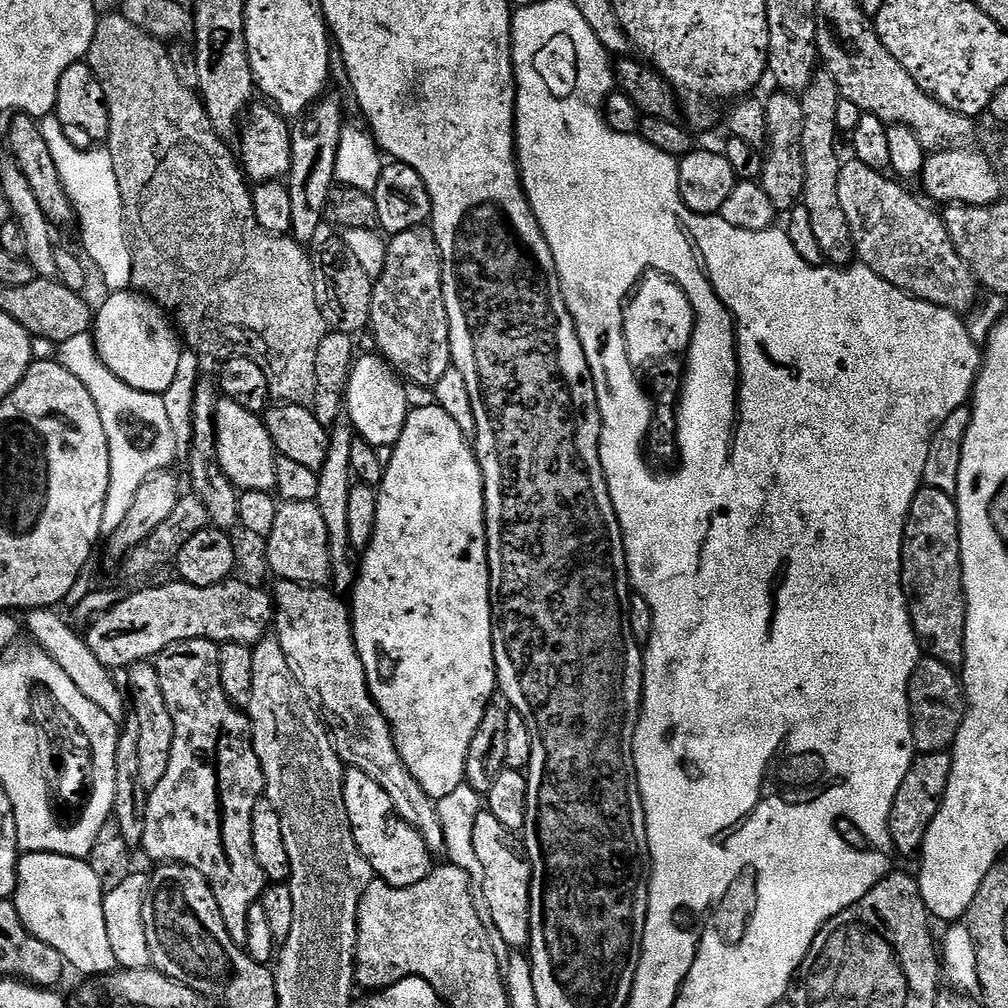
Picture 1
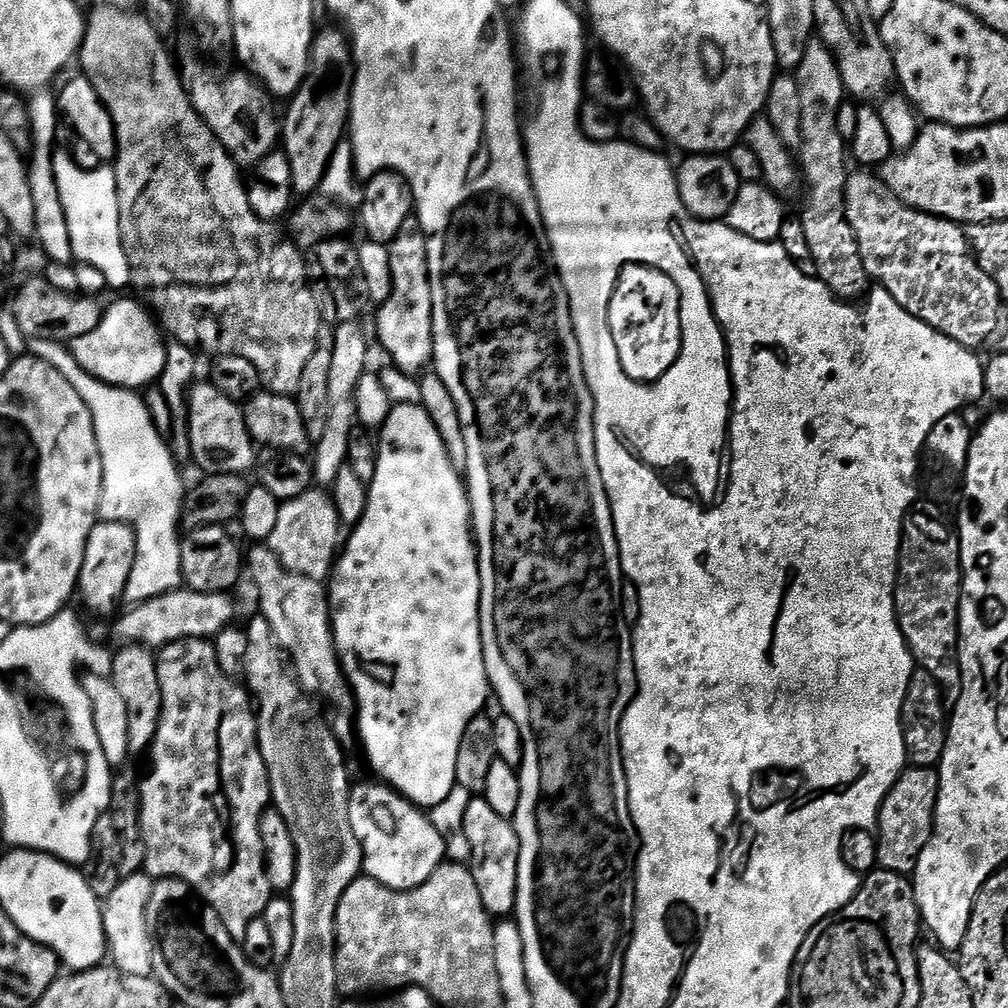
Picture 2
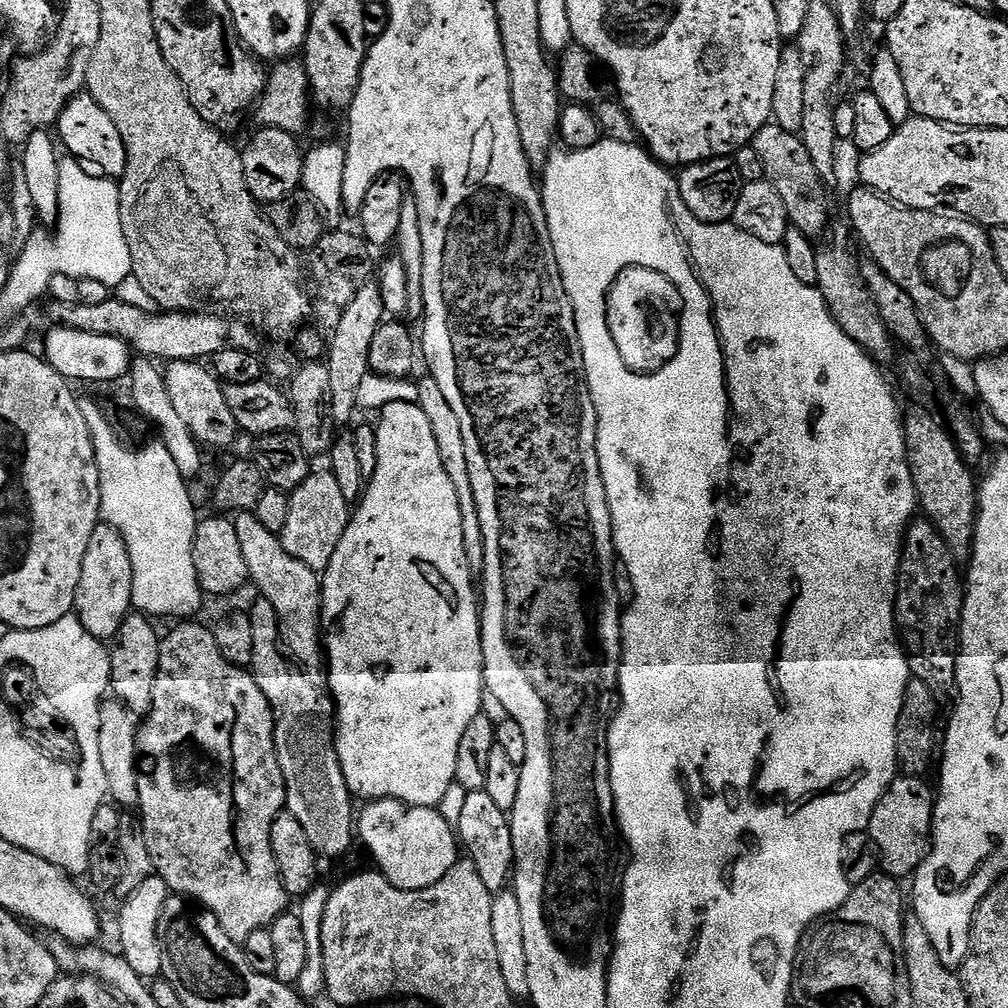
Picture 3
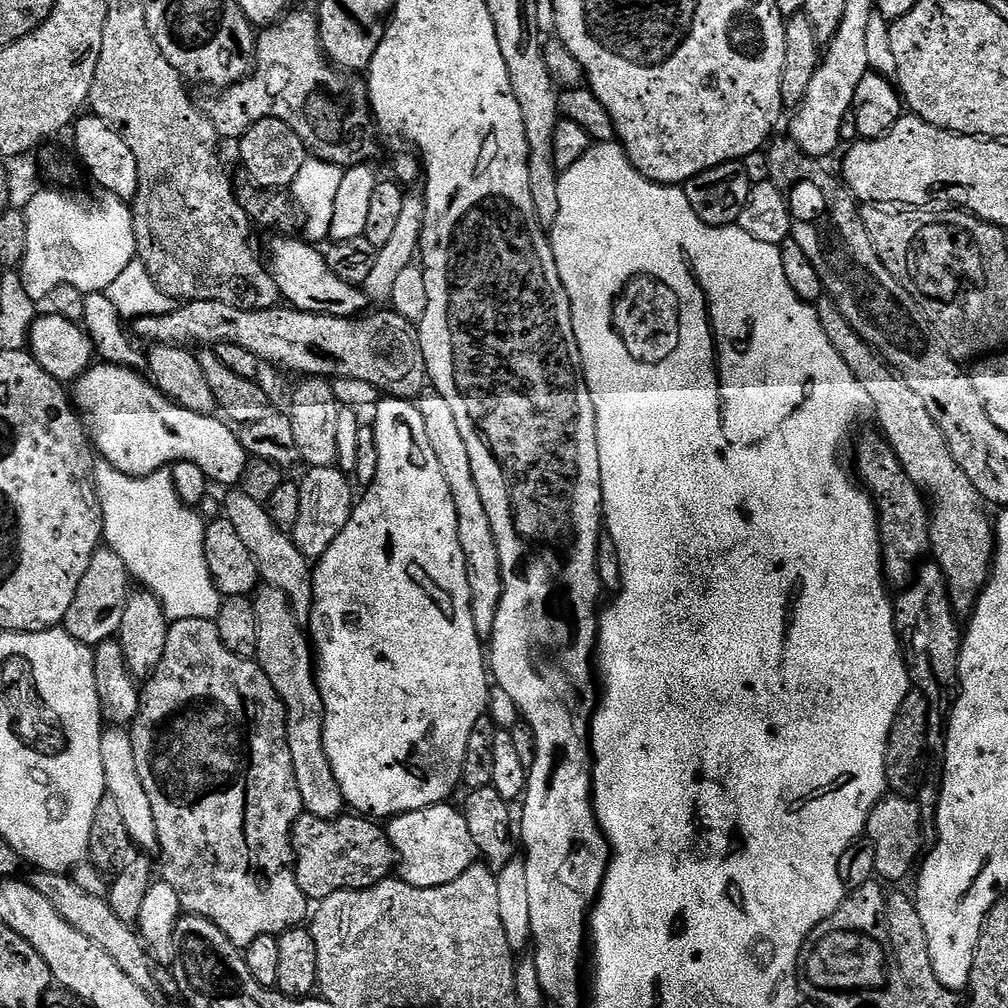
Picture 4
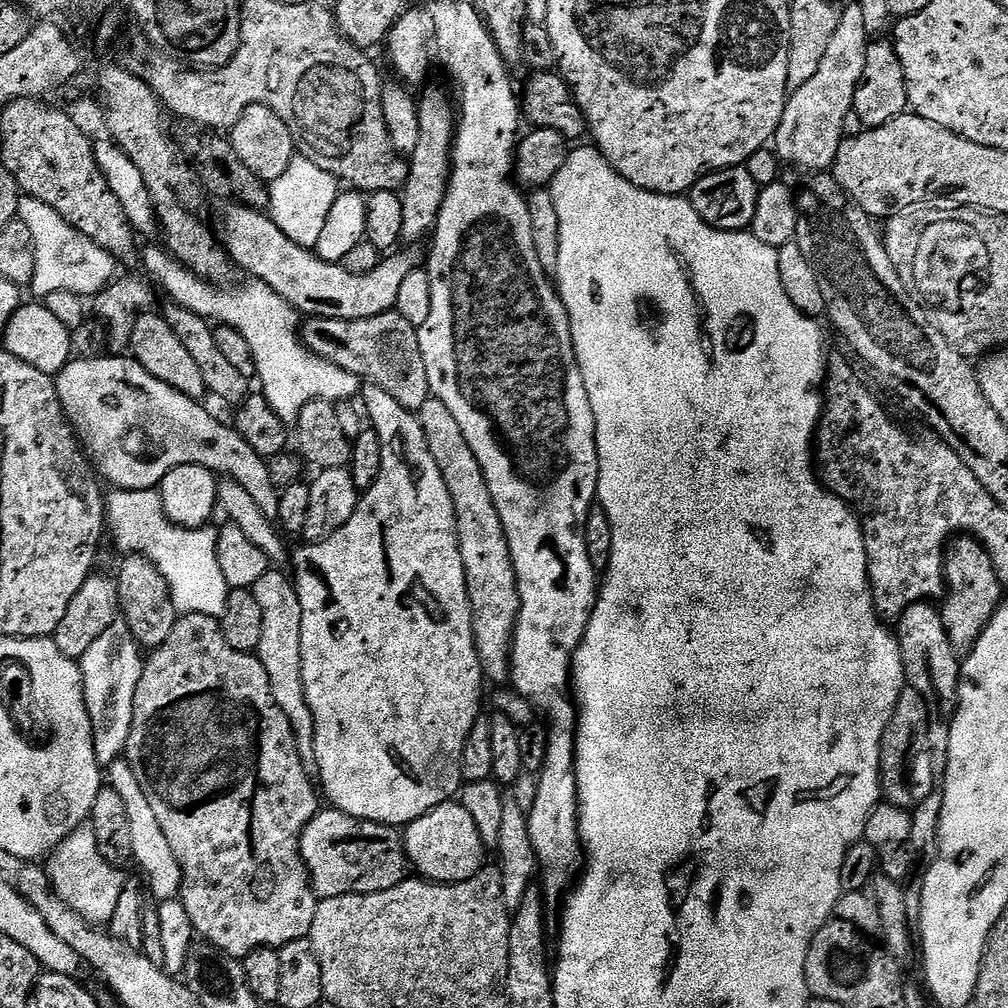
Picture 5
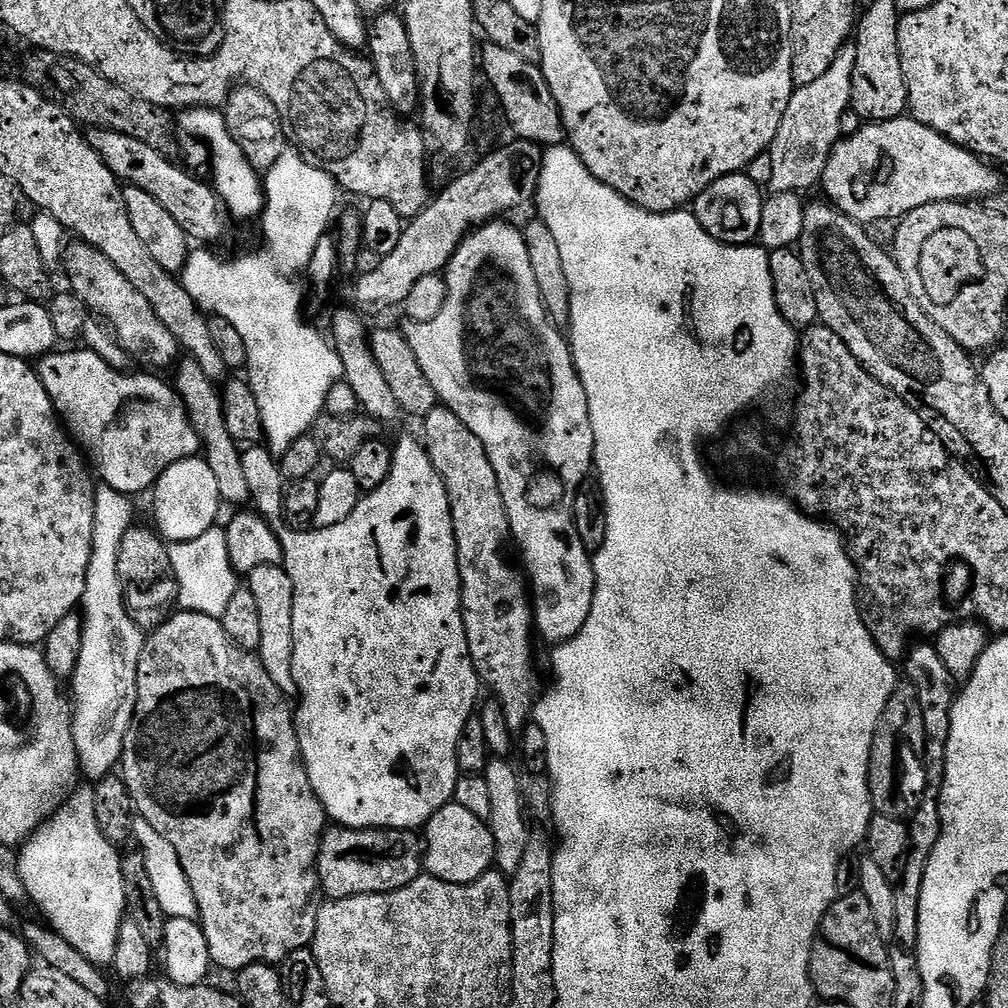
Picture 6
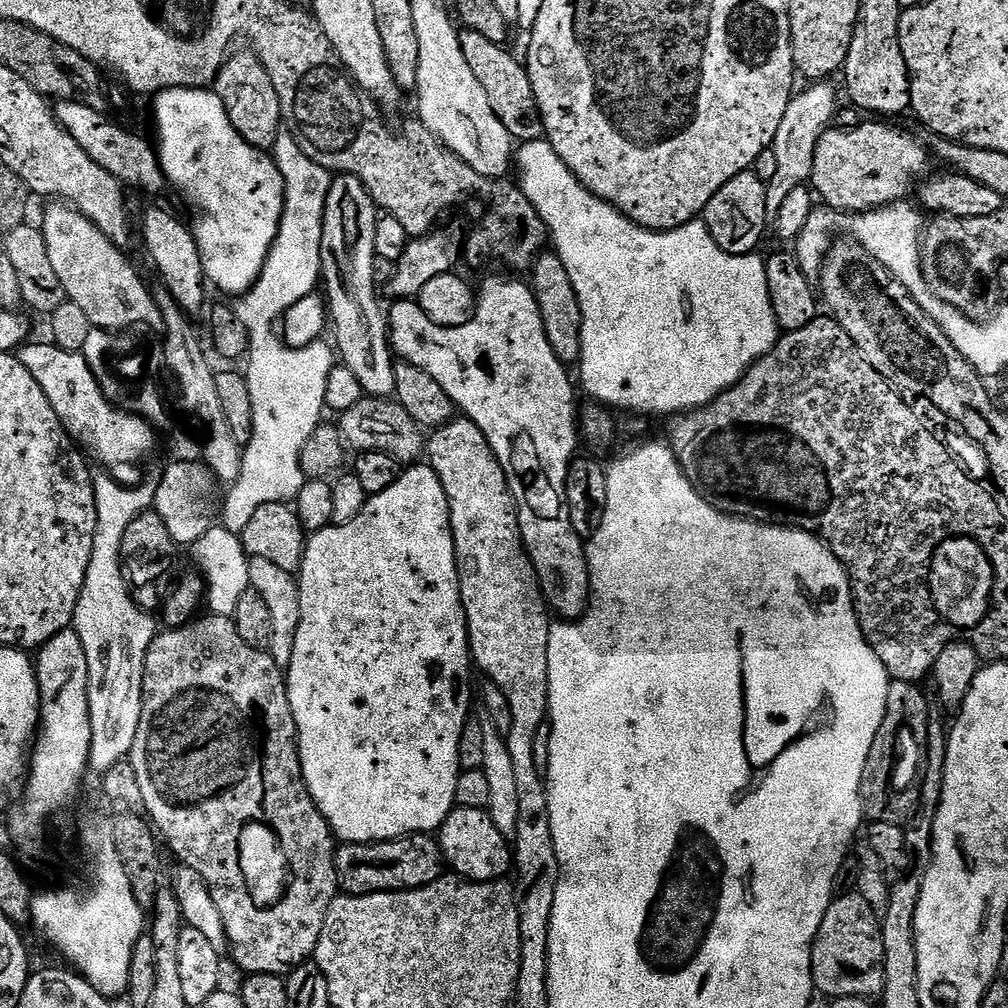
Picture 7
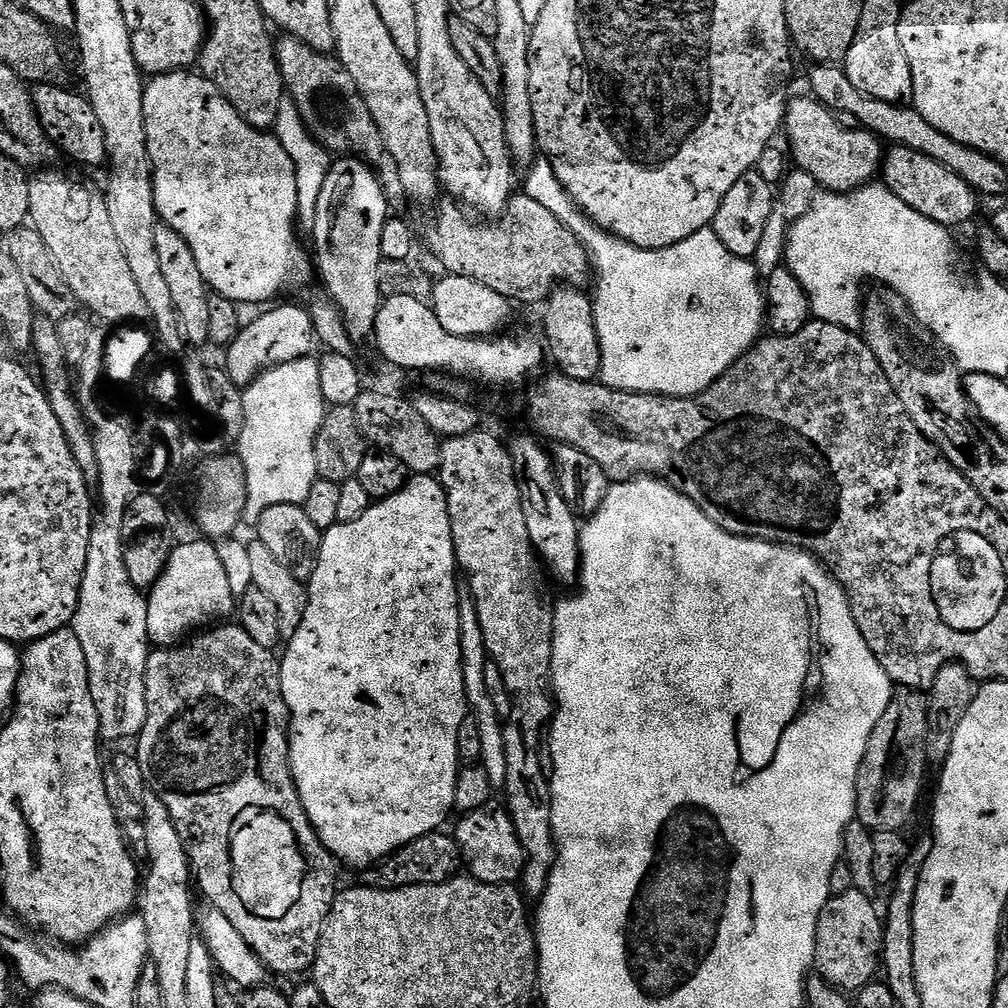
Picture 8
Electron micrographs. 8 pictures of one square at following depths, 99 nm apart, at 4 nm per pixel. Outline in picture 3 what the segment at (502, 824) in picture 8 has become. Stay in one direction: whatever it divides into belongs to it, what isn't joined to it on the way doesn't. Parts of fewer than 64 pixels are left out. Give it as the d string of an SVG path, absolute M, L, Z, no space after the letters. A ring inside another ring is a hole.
M373 800L363 805L358 812L358 840L368 847L375 867L395 888L417 892L434 886L455 866L458 853L458 832L436 808L413 808L401 800Z

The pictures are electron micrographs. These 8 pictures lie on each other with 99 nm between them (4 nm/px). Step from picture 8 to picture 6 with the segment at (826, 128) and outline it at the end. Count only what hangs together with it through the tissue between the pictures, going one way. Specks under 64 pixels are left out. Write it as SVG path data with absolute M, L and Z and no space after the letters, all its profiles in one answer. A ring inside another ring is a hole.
M901 118L868 122L860 127L864 128L858 129L853 136L845 135L830 154L826 162L822 189L824 188L828 195L825 196L827 203L865 226L872 226L875 220L899 221L927 204L976 202L979 201L976 200L979 196L987 198L1001 191L1000 176L992 169L995 167L991 163L950 142L942 134L930 130L930 126L922 126L922 122Z

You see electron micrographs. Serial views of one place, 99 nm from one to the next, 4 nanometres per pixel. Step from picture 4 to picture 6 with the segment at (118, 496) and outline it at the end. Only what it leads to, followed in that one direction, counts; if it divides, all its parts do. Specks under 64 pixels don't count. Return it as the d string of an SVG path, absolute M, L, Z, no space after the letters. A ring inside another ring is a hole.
M213 527L192 541L173 543L169 547L173 577L176 576L180 588L179 607L183 611L206 614L219 619L226 614L230 598L234 598L238 587L238 574L230 562L230 546L226 546L224 529Z

